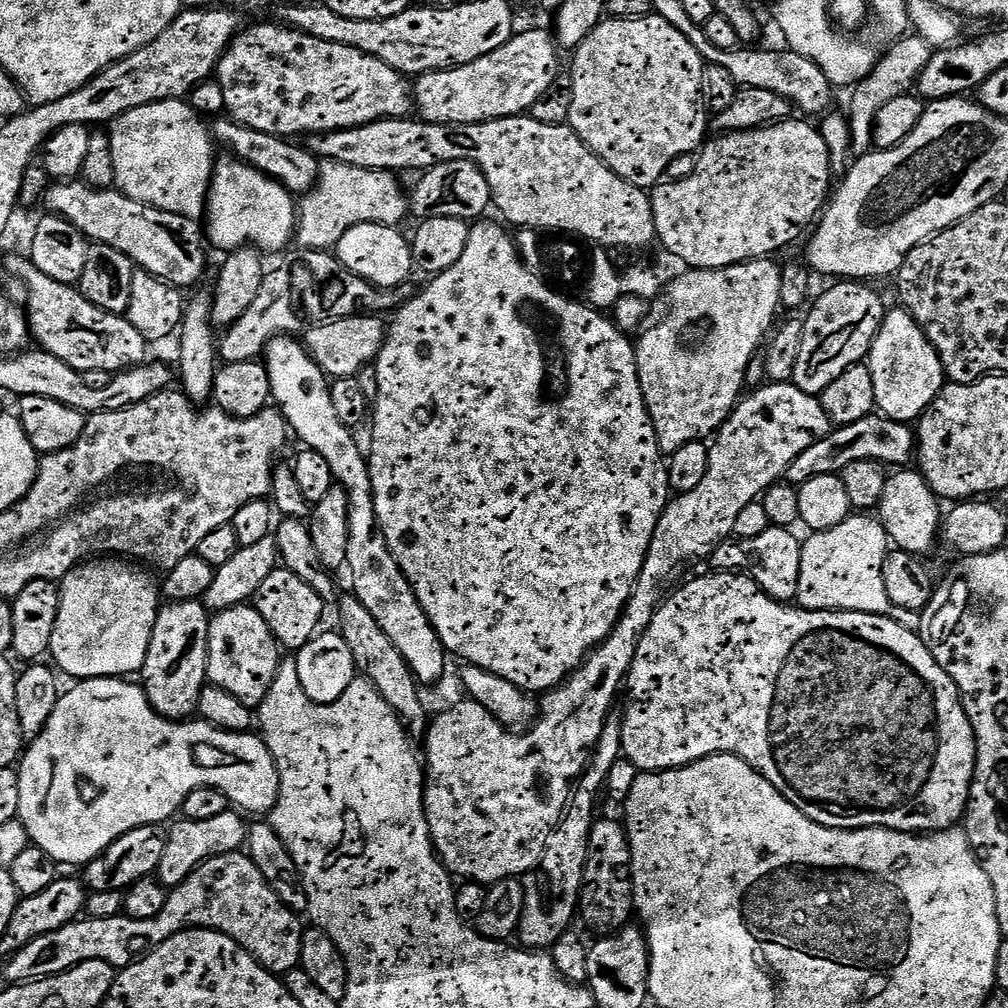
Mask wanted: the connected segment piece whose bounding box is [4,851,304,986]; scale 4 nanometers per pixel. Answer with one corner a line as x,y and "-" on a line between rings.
243,851
222,854
218,858
210,858
202,862
177,888
169,891
166,898
166,906
162,906
162,914
158,918
146,918
145,920
131,920
123,914
114,918
77,918
72,923
54,930
50,934
42,934
42,938
34,938
22,950
11,953
7,957
8,965
4,968
4,976
9,985
27,984
30,980
42,980
45,976
57,976
82,962
101,960
119,970
135,964
141,956
148,955
162,942
169,940
174,934
185,932
188,928
210,928
214,932
224,932
232,940
237,940
240,945
256,959
267,972
283,974
300,963
300,951
302,950
302,938
304,928
300,924
301,917
292,909
287,908
270,890
266,878
262,878
262,870
254,866
254,862

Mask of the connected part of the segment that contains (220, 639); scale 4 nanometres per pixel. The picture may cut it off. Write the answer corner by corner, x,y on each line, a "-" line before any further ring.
251,603
215,613
208,621
208,678
213,688
234,694
242,706
256,710
266,698
280,669
282,649
270,626

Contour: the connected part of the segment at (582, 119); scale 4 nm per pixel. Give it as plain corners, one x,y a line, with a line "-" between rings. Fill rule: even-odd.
655,14
646,18
638,18
637,20
614,20
605,18
601,20
593,32
581,42
579,48
575,49
572,60
572,69
570,75
572,78
572,89
574,90
574,102
570,102
570,114
568,115
568,124
572,131
577,132
582,138
584,145
590,149
593,154
606,166
610,166
610,170
614,170
614,174
618,174
622,178
626,178
626,182
630,182
634,186
645,190
651,190
665,179
664,171
675,162
679,156
684,156
687,152
695,153
697,149
705,143
706,137
710,132
710,113
704,107
704,99
702,98
702,70
704,69
704,59
698,54
698,50
694,50
694,46
690,46
690,42
686,42
686,38
682,38
682,34
678,34
678,30
674,30
674,26
670,26
670,22
666,22
662,17

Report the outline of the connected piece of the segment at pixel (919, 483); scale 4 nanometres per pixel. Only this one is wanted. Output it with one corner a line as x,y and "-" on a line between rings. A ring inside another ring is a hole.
896,470
889,475
886,490
882,490
878,519
883,524
889,541
899,551
925,554
935,546
936,540
938,544
938,533
942,528
942,508
940,512
941,505
936,493
919,471
904,471
908,470

